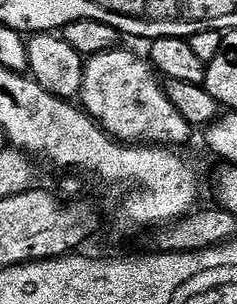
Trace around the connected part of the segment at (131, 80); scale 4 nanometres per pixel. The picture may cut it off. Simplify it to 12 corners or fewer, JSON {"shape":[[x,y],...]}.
{"shape":[[126,47],[86,58],[78,100],[116,141],[193,127]]}

